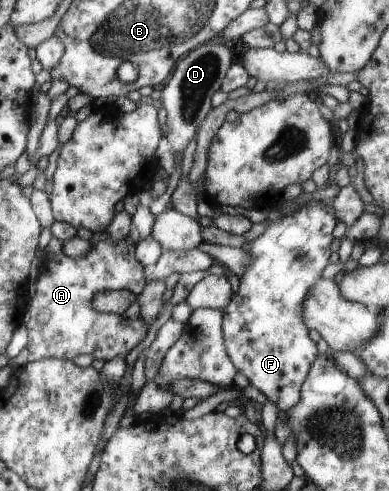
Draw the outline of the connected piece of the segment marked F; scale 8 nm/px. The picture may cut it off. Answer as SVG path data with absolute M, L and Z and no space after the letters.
M308 201L299 209L269 221L259 236L250 241L251 259L238 278L238 291L221 311L224 345L235 371L241 371L279 410L286 411L298 403L301 383L317 356L316 344L308 338L309 329L303 324L303 301L310 287L320 278L322 268L329 263L332 228L336 222L330 202L323 201Z

